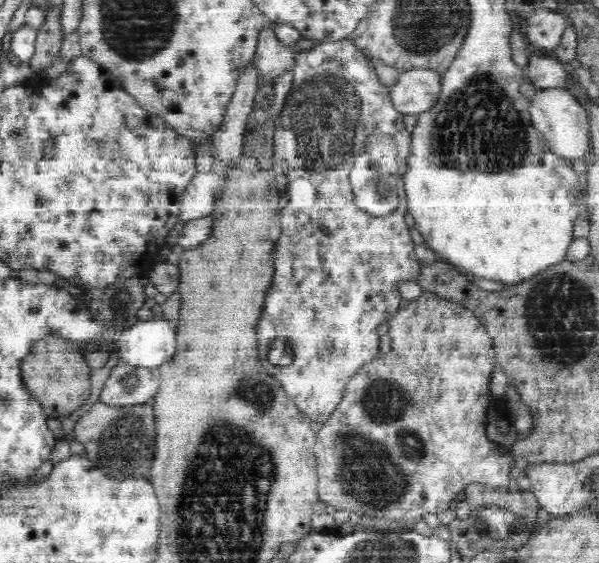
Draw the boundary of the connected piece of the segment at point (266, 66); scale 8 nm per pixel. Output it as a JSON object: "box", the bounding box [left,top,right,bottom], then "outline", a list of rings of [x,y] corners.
{"box":[252,19,296,80],"outline":[[[266,19],[261,25],[257,39],[257,47],[252,59],[256,63],[256,68],[264,77],[272,80],[272,77],[279,75],[281,71],[292,69],[293,59],[296,52],[285,45],[274,32],[277,22]]]}

